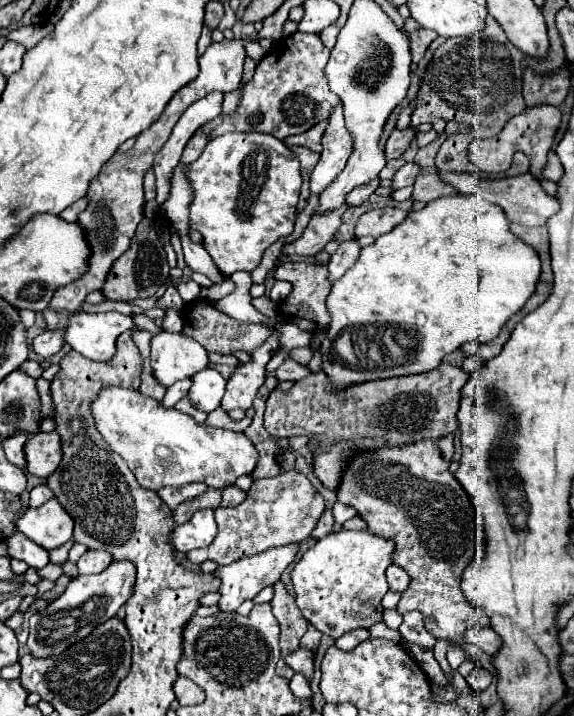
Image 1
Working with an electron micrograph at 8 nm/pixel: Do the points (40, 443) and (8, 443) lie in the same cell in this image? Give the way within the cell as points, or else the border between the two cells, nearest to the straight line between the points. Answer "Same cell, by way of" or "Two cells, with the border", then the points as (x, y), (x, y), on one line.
Two cells, with the border (28, 438), (27, 443), (24, 447), (24, 451), (27, 461), (27, 470), (29, 471), (29, 474)

